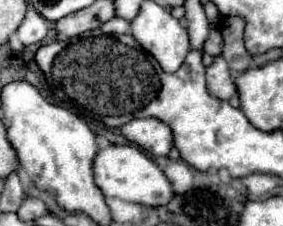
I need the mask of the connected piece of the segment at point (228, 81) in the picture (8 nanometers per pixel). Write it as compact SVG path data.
M217 56L213 60L213 64L207 68L207 90L211 96L215 96L219 100L229 100L231 96L237 94L235 80L233 80L223 56Z

